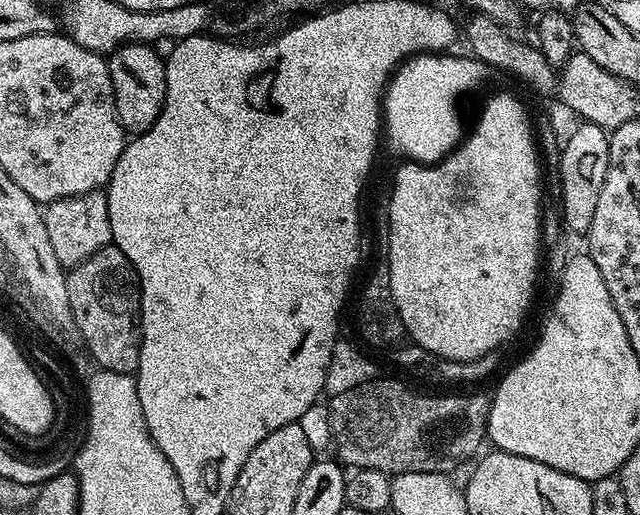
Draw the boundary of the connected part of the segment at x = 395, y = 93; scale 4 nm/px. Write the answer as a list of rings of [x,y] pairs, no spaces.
[[[424,53],[404,60],[388,80],[384,92],[383,131],[385,145],[410,162],[438,163],[459,145],[464,131],[459,99],[473,92],[491,68],[471,55]]]

